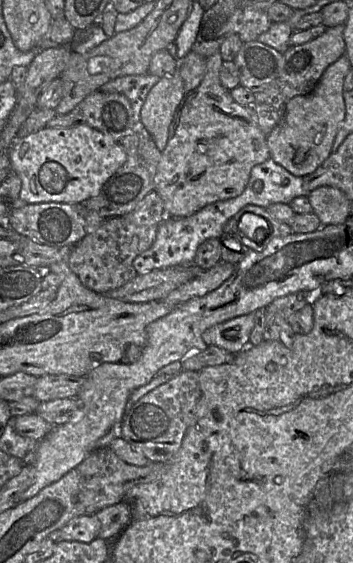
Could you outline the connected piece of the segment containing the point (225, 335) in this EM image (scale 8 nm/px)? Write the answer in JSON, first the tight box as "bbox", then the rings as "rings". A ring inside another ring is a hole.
{"bbox":[202,313,254,355],"rings":[[[249,313],[214,325],[202,336],[207,346],[217,346],[237,355],[249,346],[253,327],[254,313]]]}

